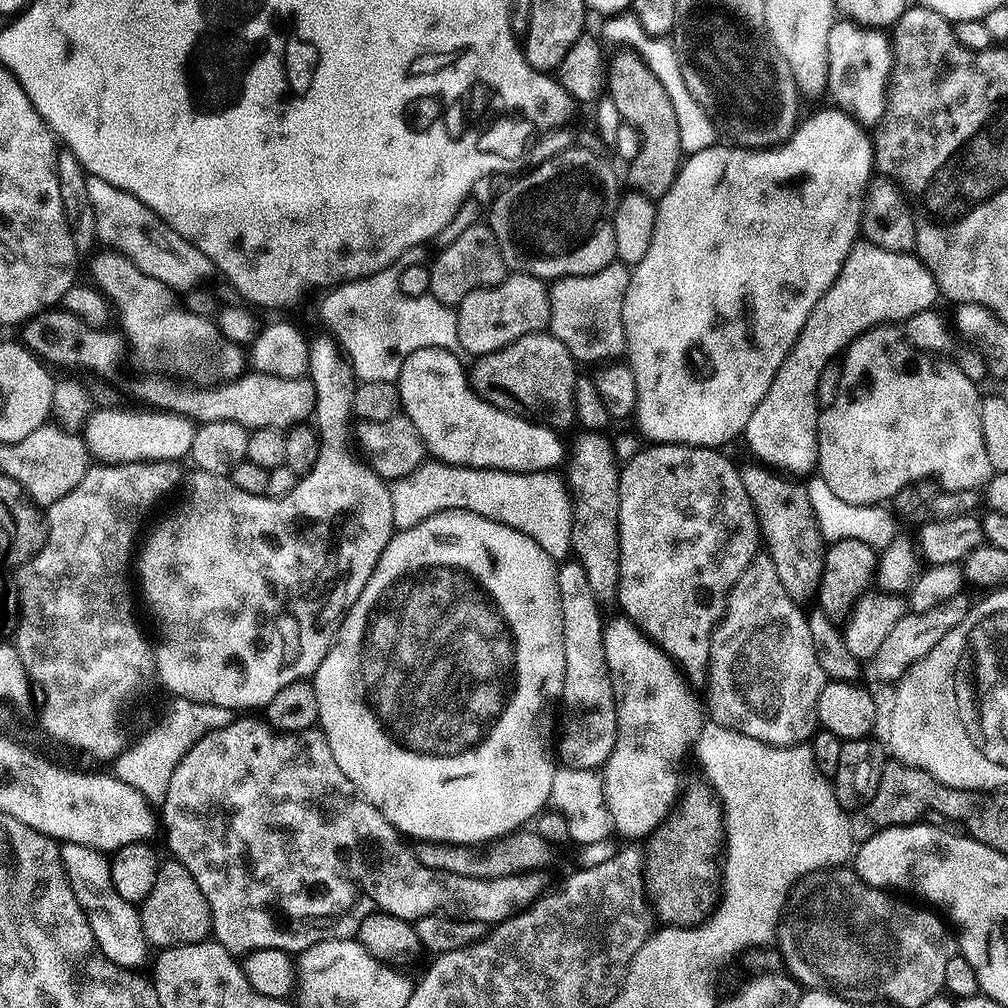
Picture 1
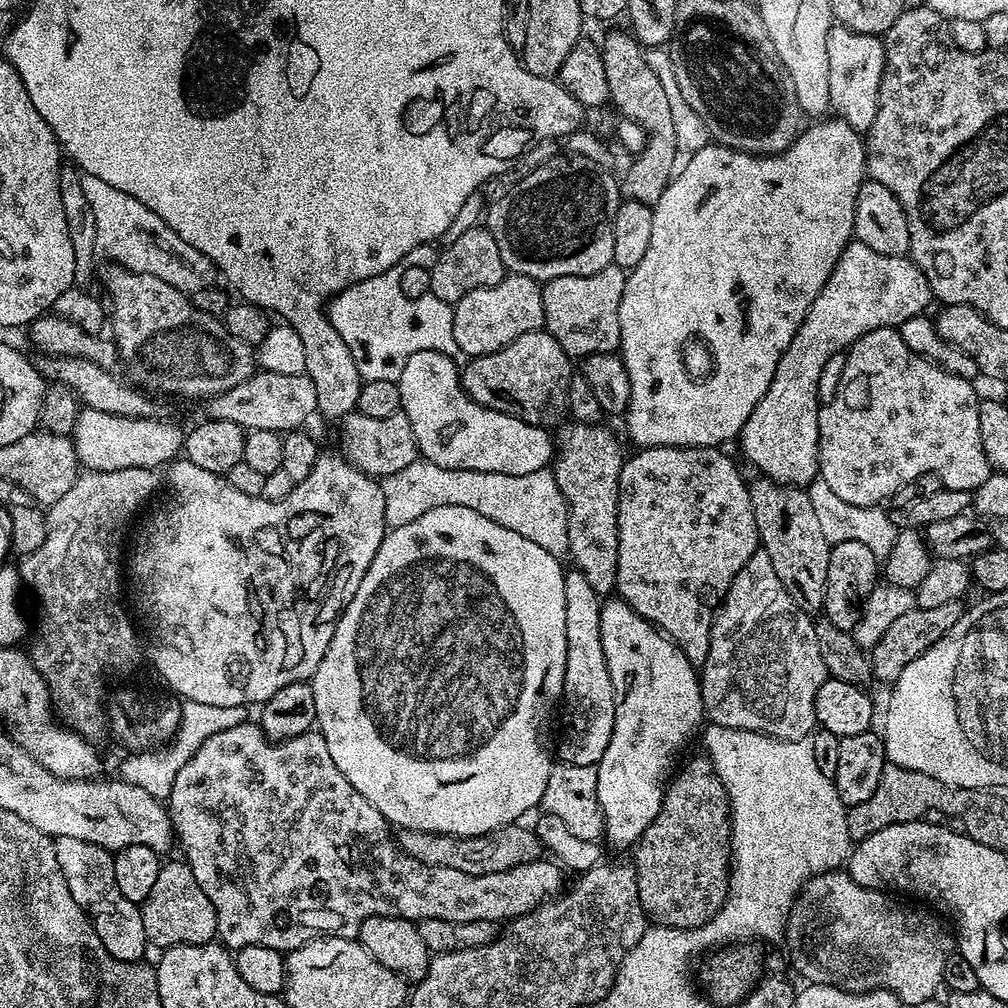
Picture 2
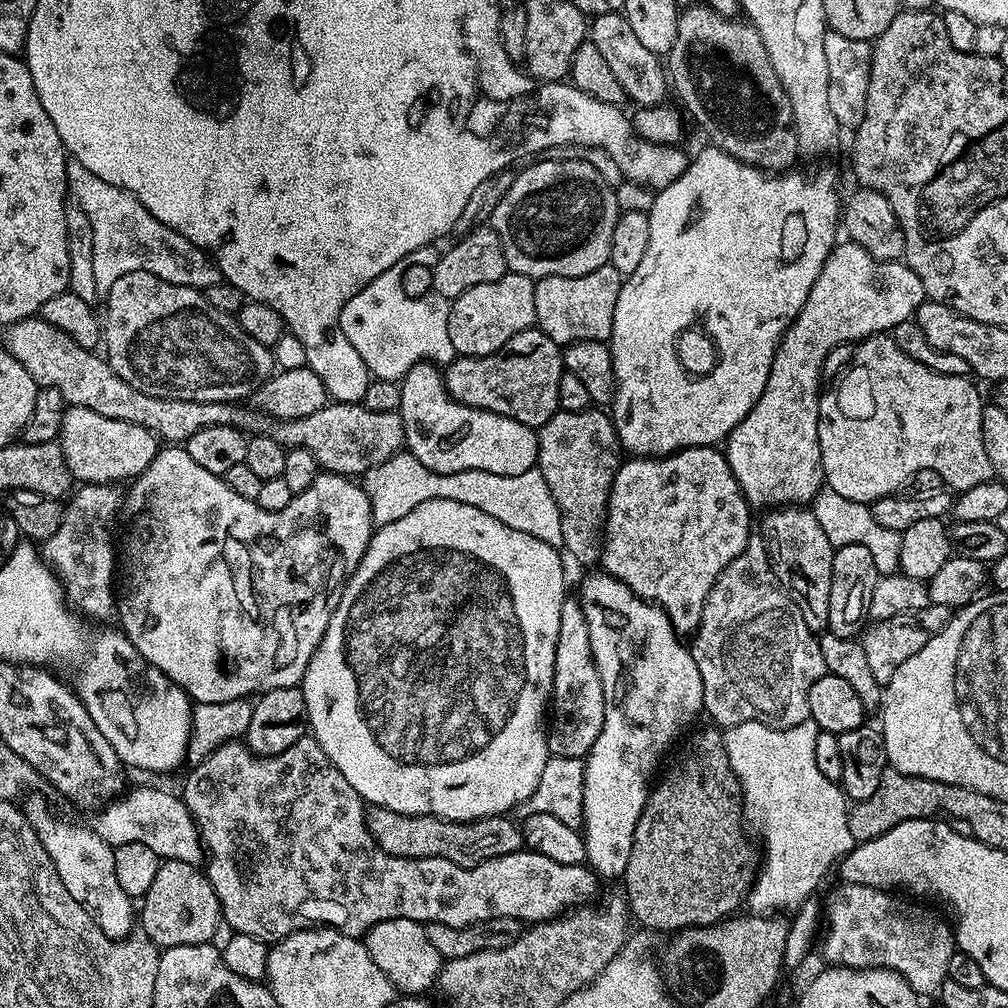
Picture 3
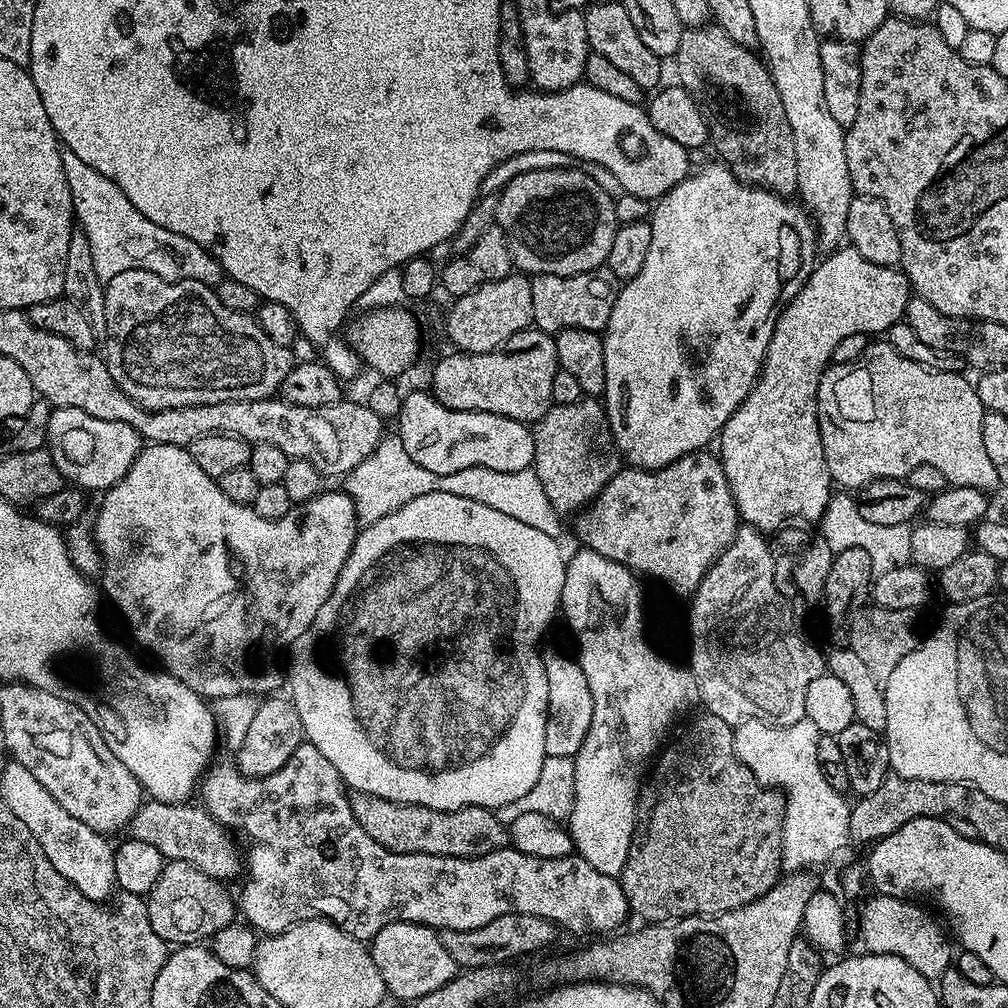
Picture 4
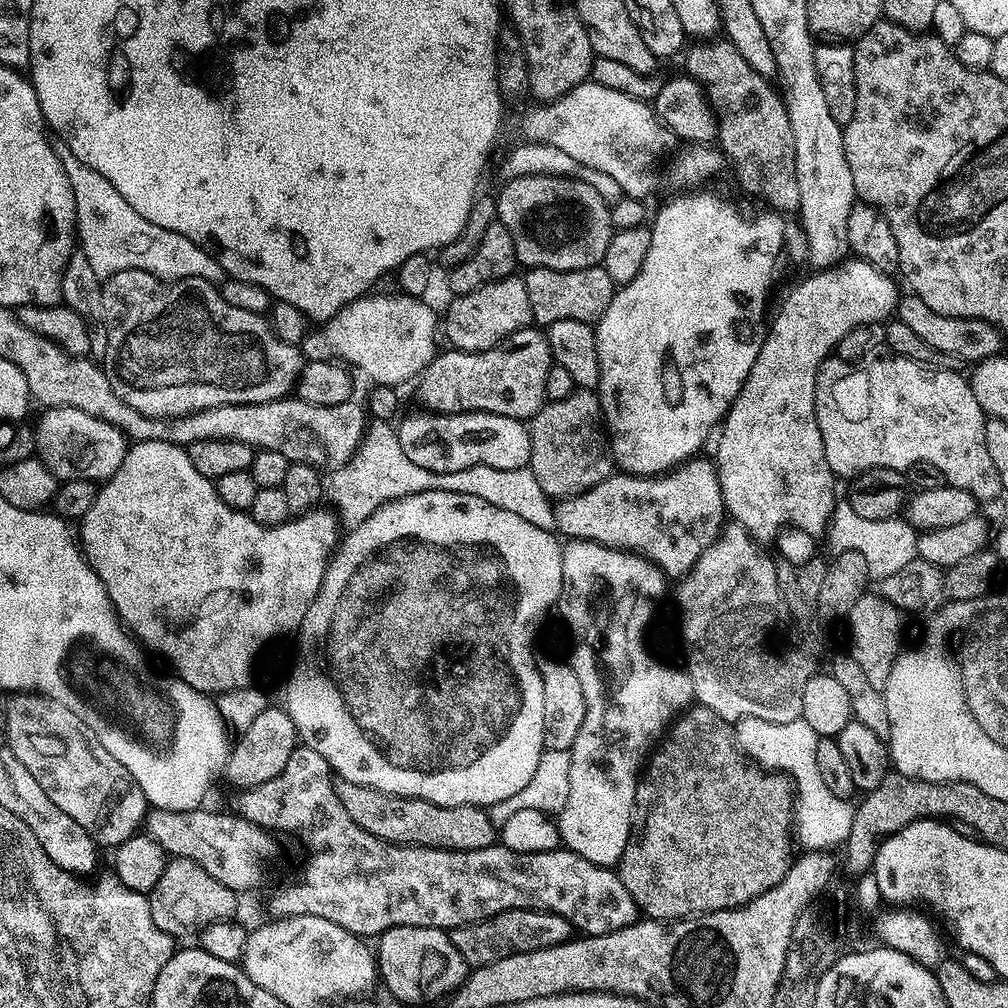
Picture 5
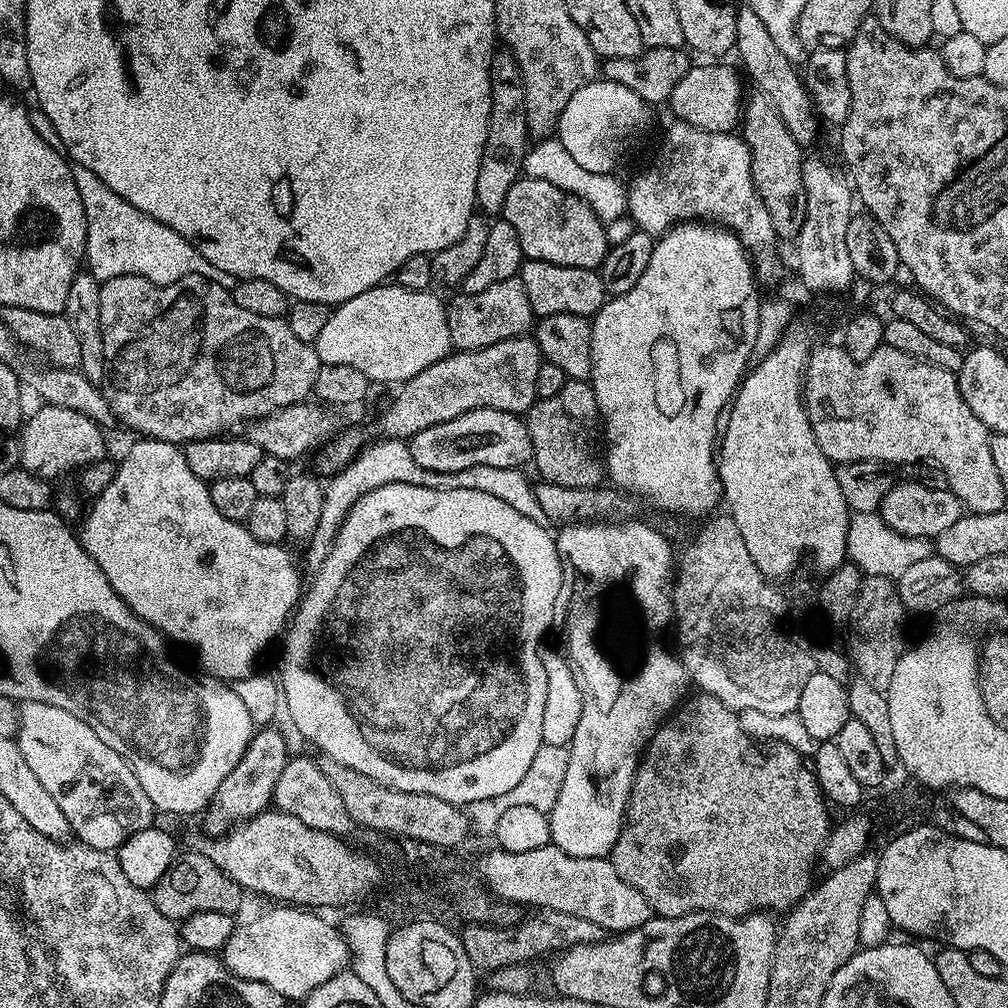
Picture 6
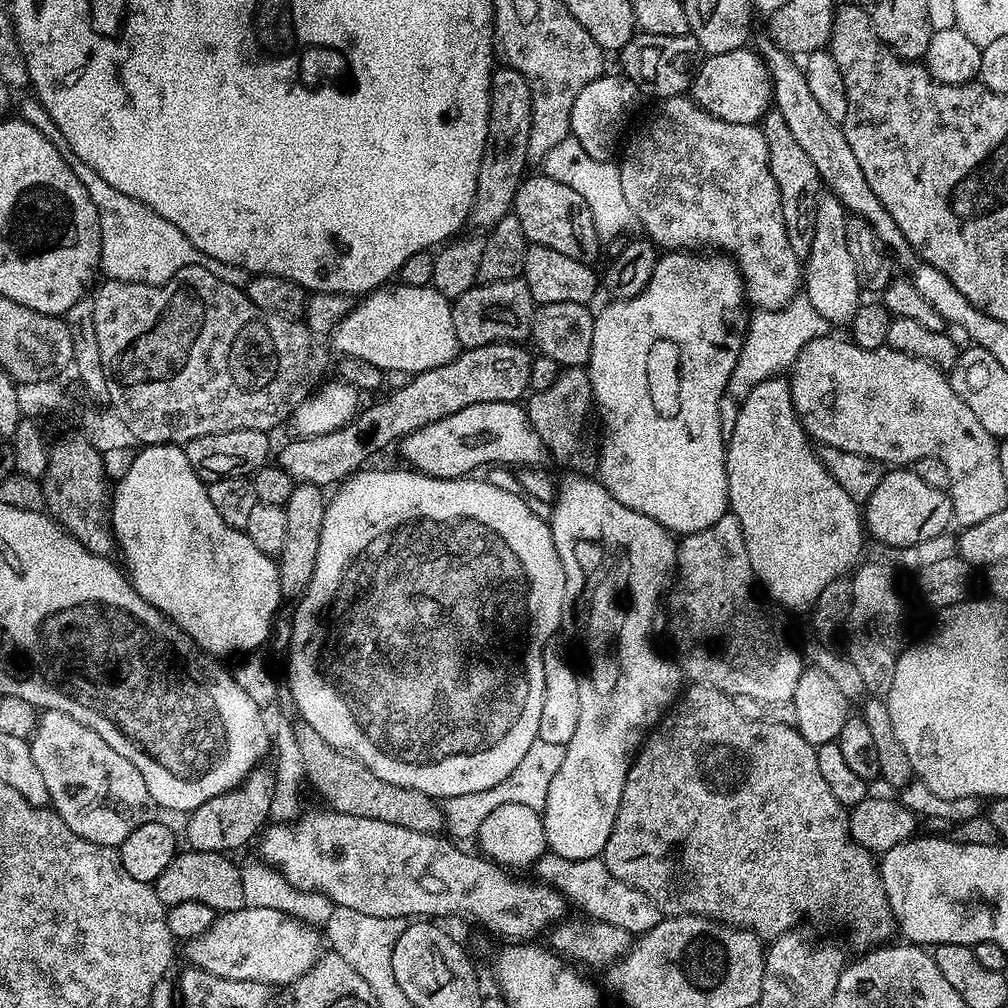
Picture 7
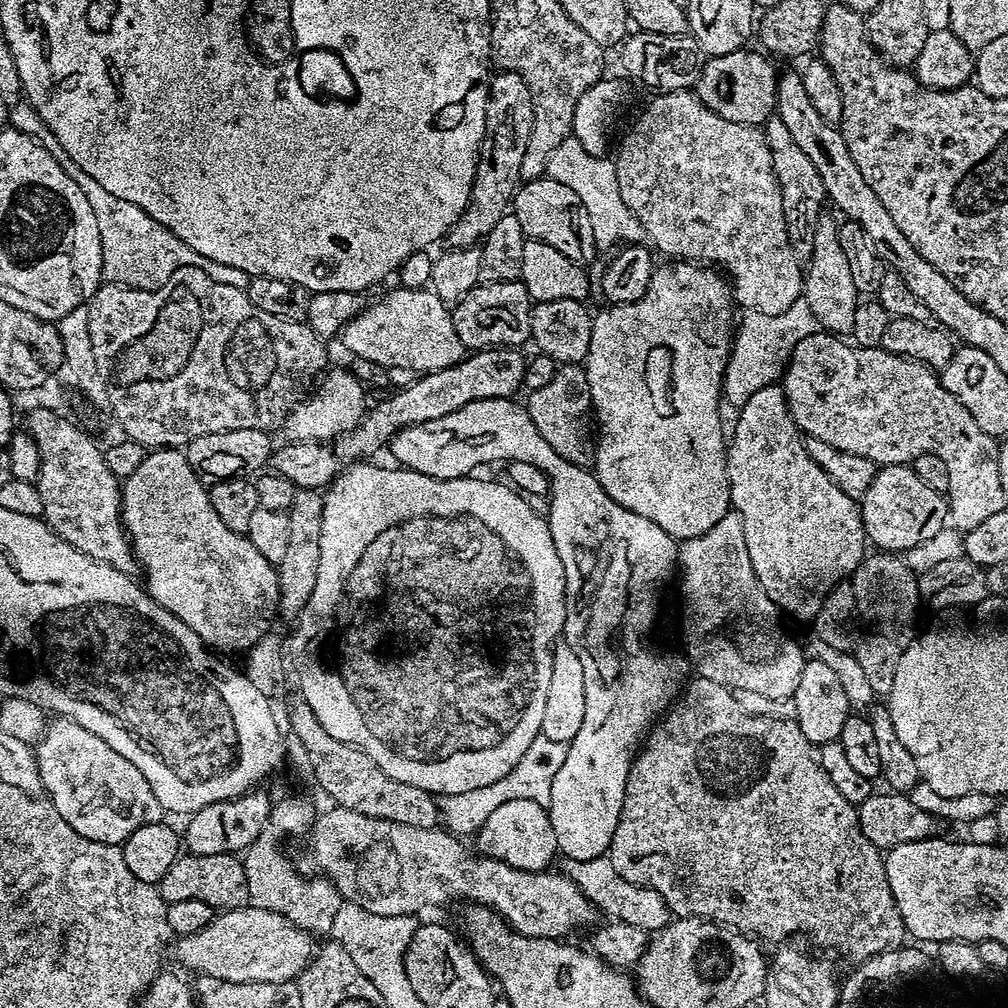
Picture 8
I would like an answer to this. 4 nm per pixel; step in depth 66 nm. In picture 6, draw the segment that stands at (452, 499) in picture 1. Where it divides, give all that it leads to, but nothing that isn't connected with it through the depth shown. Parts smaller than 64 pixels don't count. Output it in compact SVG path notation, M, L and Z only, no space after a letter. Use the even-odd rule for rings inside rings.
M379 438L361 448L347 466L324 484L324 501L322 502L322 522L319 535L327 538L335 537L342 521L348 517L348 511L363 498L366 493L378 490L387 484L409 484L410 486L426 486L427 488L461 488L462 490L482 490L482 494L494 494L494 498L502 498L502 502L510 502L518 514L526 514L530 522L538 522L538 526L548 528L550 521L542 510L536 497L533 481L523 476L520 468L503 468L502 466L470 466L457 472L435 472L426 470L414 462L414 454L410 454L407 443L391 438Z

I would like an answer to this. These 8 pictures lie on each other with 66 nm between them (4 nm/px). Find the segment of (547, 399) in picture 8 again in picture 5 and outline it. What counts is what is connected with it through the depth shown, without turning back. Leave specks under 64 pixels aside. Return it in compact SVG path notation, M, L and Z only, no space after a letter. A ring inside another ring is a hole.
M577 388L566 398L550 400L532 417L528 430L530 434L530 458L528 459L534 478L538 478L538 486L549 498L577 496L613 475L614 461L608 429L604 423L604 412L600 408L599 395L591 388Z

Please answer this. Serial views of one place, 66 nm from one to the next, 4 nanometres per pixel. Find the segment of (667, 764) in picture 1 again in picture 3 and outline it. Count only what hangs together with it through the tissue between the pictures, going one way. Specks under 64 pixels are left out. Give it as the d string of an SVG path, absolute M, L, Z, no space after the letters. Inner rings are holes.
M597 570L581 582L578 602L588 602L584 612L590 612L590 620L596 628L604 628L606 622L608 626L614 626L608 636L606 632L598 638L590 636L590 650L602 654L598 656L604 660L602 670L598 670L602 672L601 680L616 684L618 690L626 690L618 692L624 700L612 718L604 716L602 730L584 760L582 835L588 851L586 860L597 877L612 880L615 876L616 879L623 877L626 862L630 862L634 830L648 801L652 771L661 767L664 751L679 738L680 731L696 715L704 712L704 691L696 659L685 645L684 648L680 645L681 637L664 611L635 596L630 586L603 570ZM648 640L652 640L654 650ZM628 646L630 650L626 650ZM618 652L624 664L626 652L640 652L644 662L642 666L634 666L634 672L628 672L630 676L620 676L620 662L604 658L606 654L610 656Z

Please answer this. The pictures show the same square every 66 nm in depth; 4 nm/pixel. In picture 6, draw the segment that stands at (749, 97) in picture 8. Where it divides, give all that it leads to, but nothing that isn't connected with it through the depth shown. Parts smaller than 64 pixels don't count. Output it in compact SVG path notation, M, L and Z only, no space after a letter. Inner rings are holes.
M724 62L700 63L704 64L698 65L697 68L696 65L689 67L682 82L674 86L670 101L671 115L677 120L685 120L690 126L707 132L733 131L741 117L742 101L745 99L744 88L740 85L741 73L739 71L736 73L734 69L720 64Z

